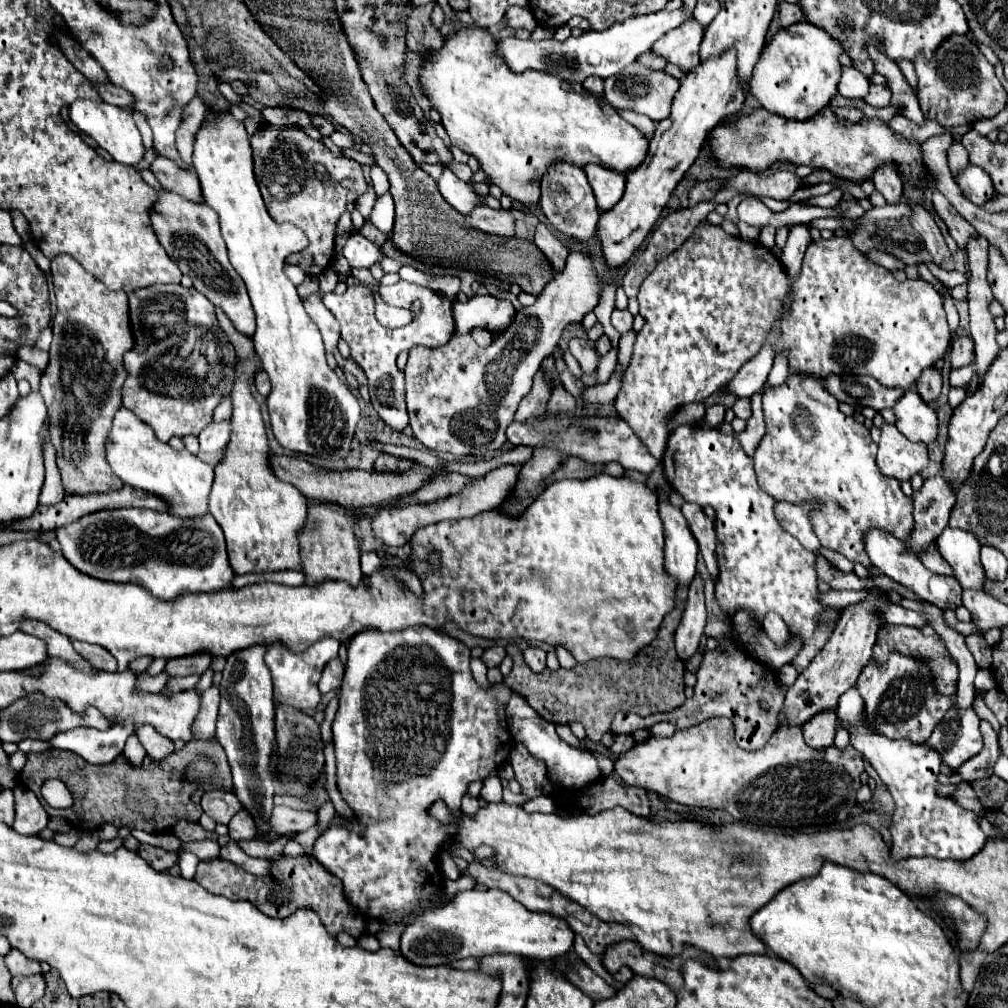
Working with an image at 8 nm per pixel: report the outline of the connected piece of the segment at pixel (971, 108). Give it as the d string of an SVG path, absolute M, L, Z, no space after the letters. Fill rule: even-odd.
M969 35L947 37L947 41L943 41L939 45L939 49L933 53L931 59L927 59L919 53L913 59L913 65L917 71L917 79L919 79L917 97L919 97L921 111L925 113L927 119L937 121L941 127L957 127L957 125L975 123L979 119L989 119L989 117L995 117L1007 105L1007 93L995 75L995 67L985 59L985 55L981 55L977 43L973 39L969 39Z

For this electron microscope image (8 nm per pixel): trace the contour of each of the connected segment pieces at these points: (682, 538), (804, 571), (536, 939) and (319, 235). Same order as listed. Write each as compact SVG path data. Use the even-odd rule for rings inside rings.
M659 501L659 515L665 527L665 571L677 585L689 585L695 577L697 541L679 507L673 507L669 501Z
M677 427L663 455L663 471L677 493L687 503L711 505L715 509L717 563L719 577L715 597L721 611L733 617L739 609L749 611L757 625L769 611L783 617L789 631L799 641L807 641L819 627L819 613L825 605L819 601L817 555L807 551L791 537L775 517L775 499L767 495L755 475L753 457L749 457L733 435L707 431L703 427Z
M499 889L459 891L447 905L417 917L401 935L401 955L415 965L449 965L467 957L515 953L551 961L573 947L573 931L549 913L533 913Z
M265 123L251 135L251 147L253 147L255 177L257 177L257 185L261 189L263 201L267 205L267 211L275 221L289 221L297 225L309 239L309 245L303 249L303 255L295 253L287 257L287 263L299 265L301 269L307 271L307 275L321 275L333 259L335 225L343 215L345 205L355 203L357 197L363 195L369 187L363 176L361 165L353 159L347 159L347 157L339 159L331 155L331 151L323 143L307 137L299 129L299 125L287 125L279 129L275 125ZM319 163L327 169L327 175L329 175L327 183L319 181L315 175L315 165ZM347 177L353 177L357 181L353 191L347 191L345 187L341 187L341 181ZM287 183L289 187L293 185L295 205L289 205Z

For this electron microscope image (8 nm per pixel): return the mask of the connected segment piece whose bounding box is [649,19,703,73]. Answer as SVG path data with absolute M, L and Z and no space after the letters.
M691 19L677 29L667 31L661 39L653 43L649 49L653 55L663 57L665 61L677 65L683 69L683 73L689 73L699 65L699 43L703 39L703 27Z

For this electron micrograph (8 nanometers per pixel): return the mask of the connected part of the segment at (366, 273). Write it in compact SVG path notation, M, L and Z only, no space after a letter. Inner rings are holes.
M352 269L352 276L358 279L361 283L364 283L364 285L373 288L378 287L378 282L374 279L369 269Z

